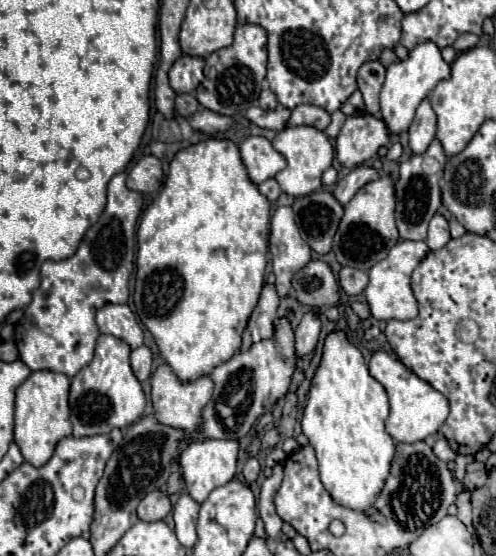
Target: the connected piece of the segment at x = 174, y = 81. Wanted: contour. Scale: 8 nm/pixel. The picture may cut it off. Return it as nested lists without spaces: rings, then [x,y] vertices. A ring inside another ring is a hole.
[[[181,56],[169,70],[169,84],[177,94],[189,94],[203,82],[203,58]]]

